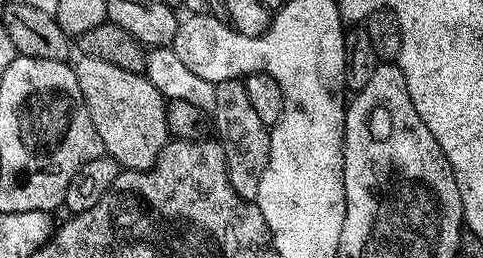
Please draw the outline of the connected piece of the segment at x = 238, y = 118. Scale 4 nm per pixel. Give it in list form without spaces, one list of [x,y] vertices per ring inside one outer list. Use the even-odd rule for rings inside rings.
[[[240,78],[214,83],[216,97],[212,111],[212,130],[226,153],[226,167],[230,183],[241,198],[257,199],[260,192],[260,180],[264,180],[264,168],[268,168],[270,159],[271,127],[260,120],[248,100],[248,88]]]

